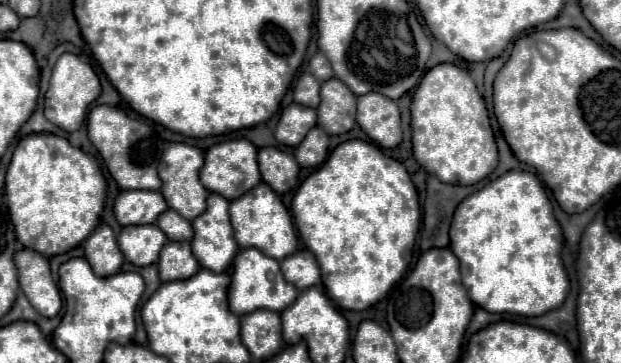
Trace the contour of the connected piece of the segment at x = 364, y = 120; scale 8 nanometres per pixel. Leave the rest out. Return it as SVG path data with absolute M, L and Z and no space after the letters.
M359 95L357 97L357 123L379 147L397 147L403 139L399 107L385 95Z

